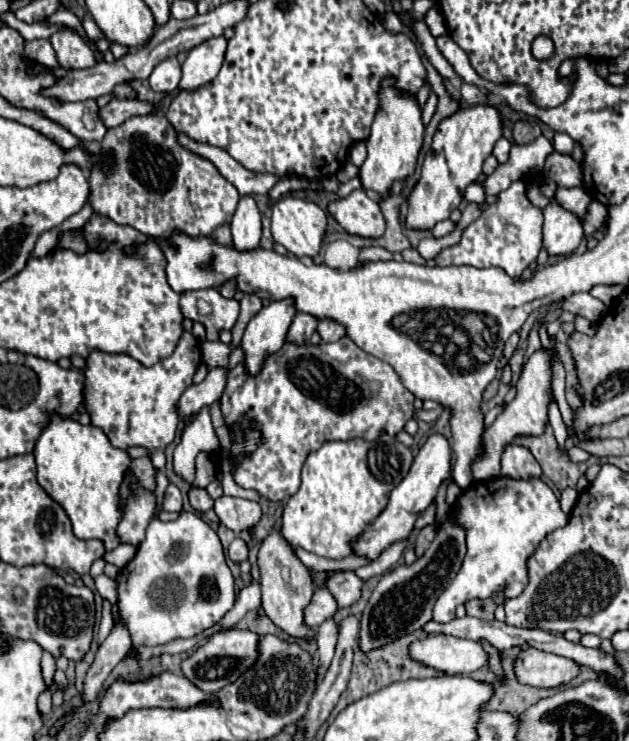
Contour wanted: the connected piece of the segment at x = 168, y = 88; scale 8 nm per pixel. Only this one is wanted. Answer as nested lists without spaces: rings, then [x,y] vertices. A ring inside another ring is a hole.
[[[176,56],[162,60],[148,78],[150,88],[156,92],[172,92],[180,82],[180,62]]]

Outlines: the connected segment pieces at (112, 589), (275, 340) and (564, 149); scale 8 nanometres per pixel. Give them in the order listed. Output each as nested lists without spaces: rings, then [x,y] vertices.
[[[101,574],[94,579],[94,582],[95,588],[102,598],[108,600],[111,604],[117,602],[118,593],[115,580]]]
[[[270,302],[248,322],[240,348],[244,350],[244,368],[250,376],[258,376],[264,360],[284,346],[294,314],[292,302]]]
[[[556,134],[552,144],[554,144],[554,150],[562,152],[562,154],[570,154],[574,148],[574,140],[568,134]]]

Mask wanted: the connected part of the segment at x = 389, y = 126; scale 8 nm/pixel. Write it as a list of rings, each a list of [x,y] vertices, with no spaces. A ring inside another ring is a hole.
[[[384,80],[380,92],[380,114],[376,114],[374,118],[372,134],[366,140],[368,156],[360,166],[362,190],[372,190],[380,196],[380,200],[384,200],[392,192],[394,180],[406,180],[408,176],[412,176],[422,148],[422,134],[424,124],[416,98],[396,94],[396,90],[392,90],[392,80]]]

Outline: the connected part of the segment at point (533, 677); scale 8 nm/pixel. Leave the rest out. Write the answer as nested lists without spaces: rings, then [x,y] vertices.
[[[536,648],[524,650],[518,656],[516,678],[522,684],[536,688],[556,688],[568,684],[580,674],[580,664],[570,658],[542,652]]]

